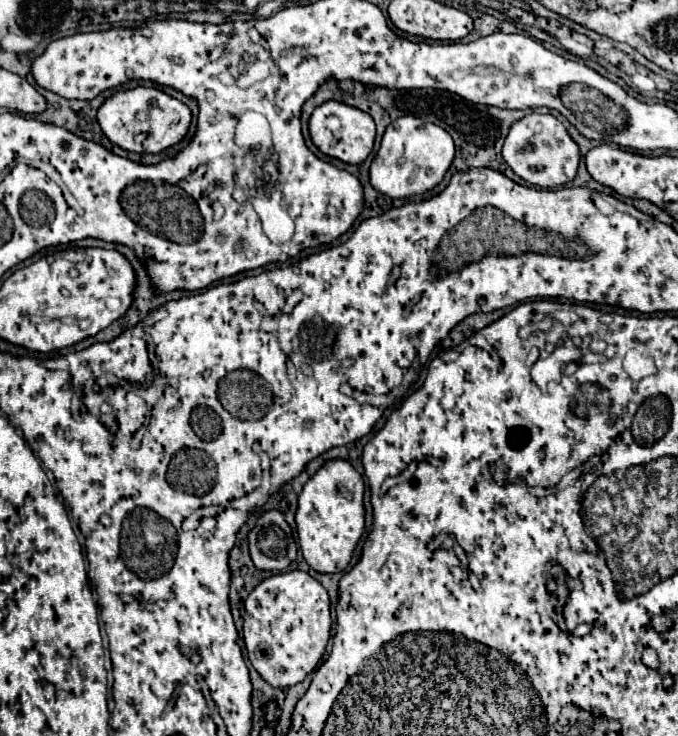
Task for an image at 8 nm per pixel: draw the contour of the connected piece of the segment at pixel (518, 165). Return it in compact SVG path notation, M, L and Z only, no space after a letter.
M530 113L516 121L504 141L502 155L516 175L538 187L560 187L570 183L580 165L578 145L552 113Z

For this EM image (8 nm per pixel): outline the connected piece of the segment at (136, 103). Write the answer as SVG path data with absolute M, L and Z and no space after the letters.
M136 87L122 91L104 101L98 109L98 123L106 137L124 151L134 153L162 153L184 139L192 121L190 109L156 87Z

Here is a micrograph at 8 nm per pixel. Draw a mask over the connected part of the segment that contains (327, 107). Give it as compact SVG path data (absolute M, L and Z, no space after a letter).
M335 100L326 101L318 109L314 109L308 121L308 131L310 131L312 143L324 155L340 159L350 165L358 165L370 155L374 147L374 137L376 137L376 125L368 113L350 105L342 105L340 101Z

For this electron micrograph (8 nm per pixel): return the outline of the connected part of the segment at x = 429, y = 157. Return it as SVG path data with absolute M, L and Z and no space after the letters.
M406 115L386 127L380 149L370 165L370 185L392 199L408 199L434 189L454 161L454 141L438 125Z

